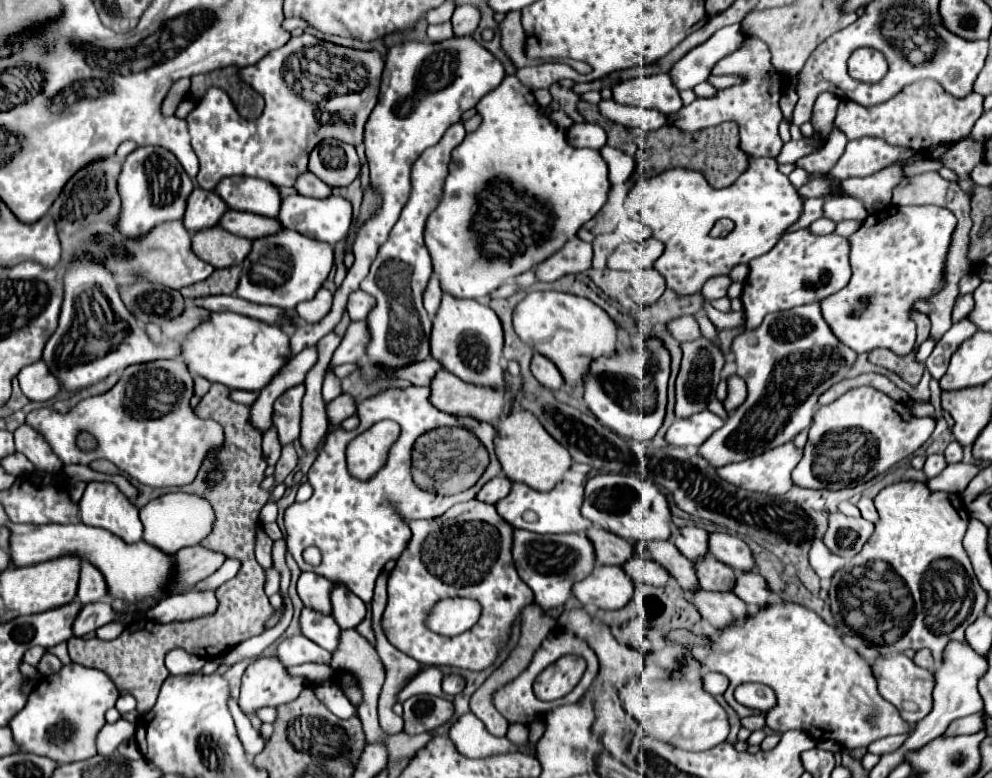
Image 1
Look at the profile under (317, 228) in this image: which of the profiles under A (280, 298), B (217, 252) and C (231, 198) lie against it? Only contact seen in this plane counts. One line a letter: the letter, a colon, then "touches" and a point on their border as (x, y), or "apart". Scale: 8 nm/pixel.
A: touches (306, 235)
B: apart
C: touches (278, 207)

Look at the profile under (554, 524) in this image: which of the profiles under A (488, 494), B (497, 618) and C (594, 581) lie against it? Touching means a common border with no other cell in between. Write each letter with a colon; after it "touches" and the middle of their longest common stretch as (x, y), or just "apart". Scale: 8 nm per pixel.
A: touches (505, 496)
B: touches (503, 518)
C: apart

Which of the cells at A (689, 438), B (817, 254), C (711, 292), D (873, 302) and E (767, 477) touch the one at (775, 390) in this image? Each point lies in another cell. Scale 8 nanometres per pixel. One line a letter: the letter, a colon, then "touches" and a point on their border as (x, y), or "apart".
A: touches (713, 434)
B: touches (780, 311)
C: apart
D: touches (833, 333)
E: touches (754, 455)

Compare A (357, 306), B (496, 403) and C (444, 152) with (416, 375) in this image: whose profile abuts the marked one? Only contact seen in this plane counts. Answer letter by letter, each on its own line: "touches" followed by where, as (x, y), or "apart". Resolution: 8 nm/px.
A: apart
B: touches (433, 376)
C: touches (410, 363)

